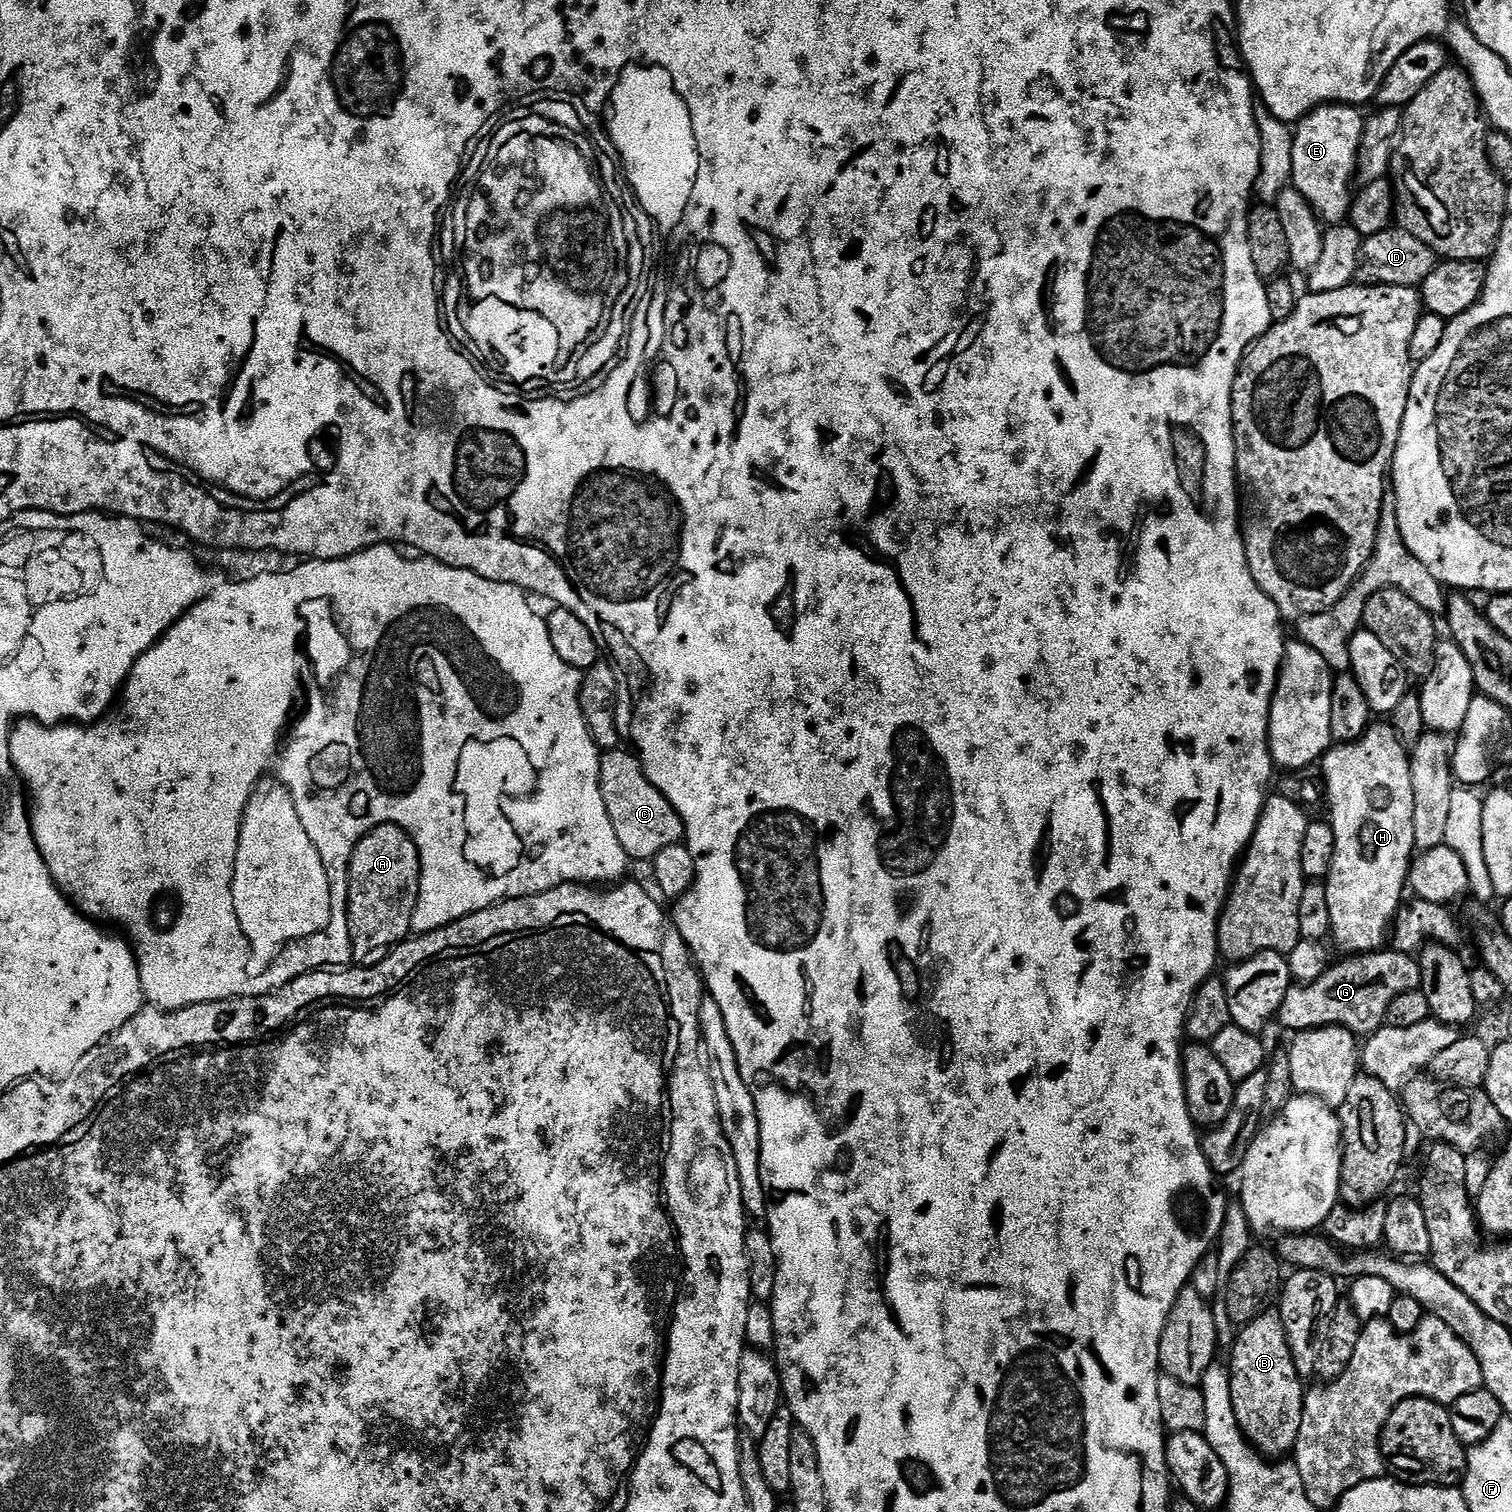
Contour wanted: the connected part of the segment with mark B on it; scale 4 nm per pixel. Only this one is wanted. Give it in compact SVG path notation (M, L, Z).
M1265 1310L1250 1323L1243 1325L1235 1333L1230 1353L1230 1398L1234 1414L1238 1418L1238 1426L1243 1430L1248 1443L1265 1458L1280 1458L1283 1457L1280 1456L1283 1452L1291 1453L1296 1446L1298 1430L1302 1430L1306 1384L1294 1366L1294 1358L1290 1354L1286 1330L1284 1323L1280 1321L1279 1311Z

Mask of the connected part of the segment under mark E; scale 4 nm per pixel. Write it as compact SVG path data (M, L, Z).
M1320 104L1297 121L1293 129L1291 185L1306 198L1317 217L1332 226L1343 223L1349 215L1349 186L1366 121L1361 112L1351 104Z

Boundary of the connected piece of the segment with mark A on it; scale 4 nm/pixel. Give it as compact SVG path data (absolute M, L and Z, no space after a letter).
M372 826L352 848L348 862L348 929L351 963L380 964L413 935L412 915L420 893L420 855L403 826Z

